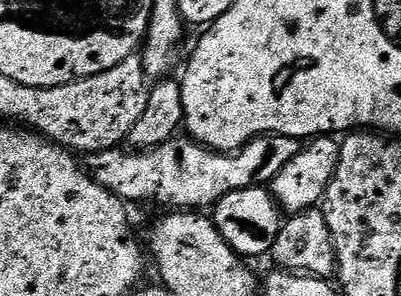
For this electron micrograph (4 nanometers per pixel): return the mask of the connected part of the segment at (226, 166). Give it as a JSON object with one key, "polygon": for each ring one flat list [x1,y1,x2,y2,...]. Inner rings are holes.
{"polygon":[[266,135,253,137,238,152,217,152,194,139,186,139,170,140,148,152,127,153,118,147,97,152,86,157,85,171,102,188,132,205,156,200,167,210,211,210,225,194,233,194,233,190,270,185,305,147,297,136]]}

